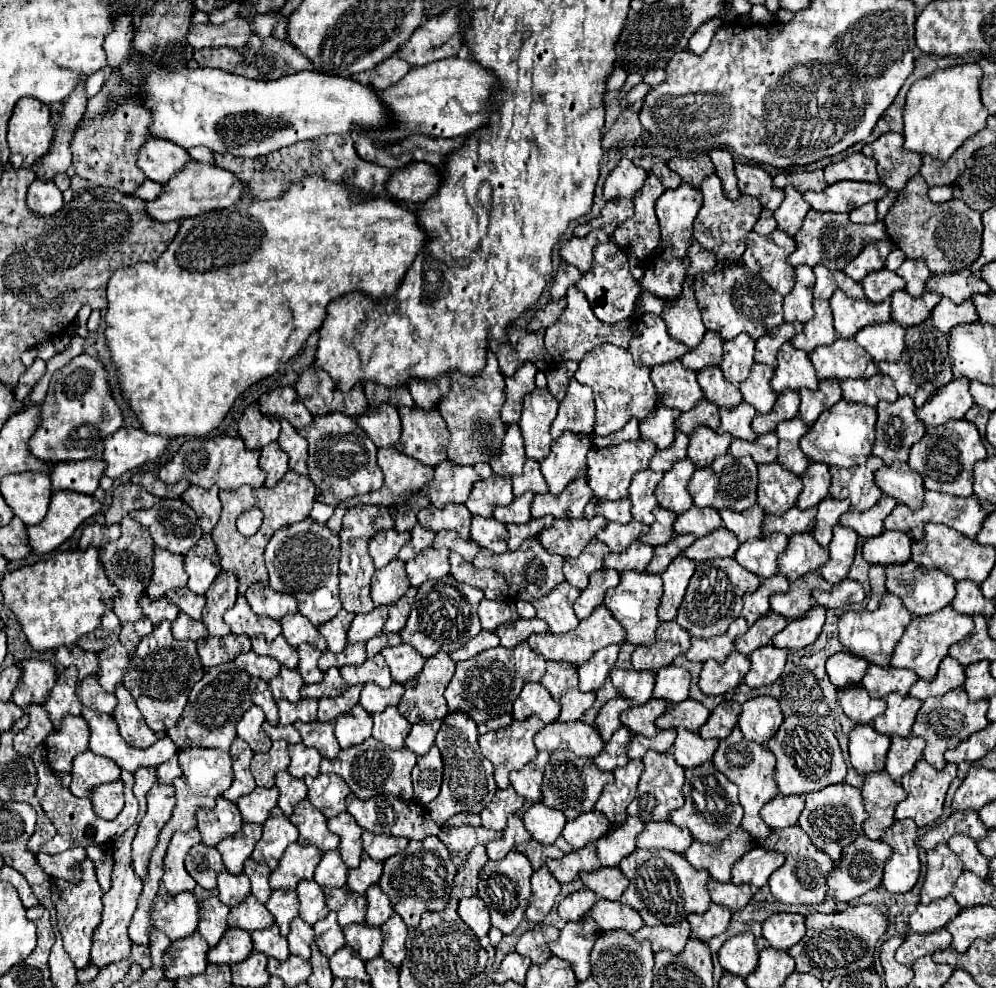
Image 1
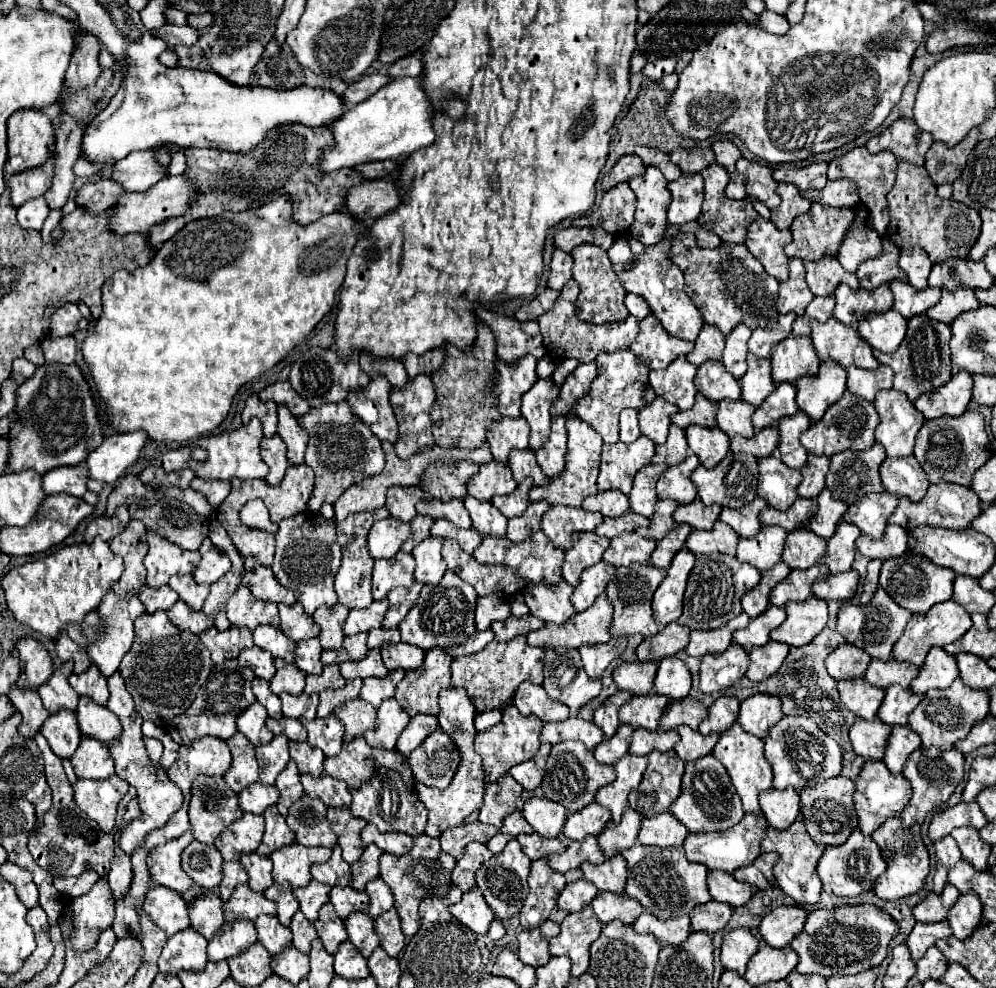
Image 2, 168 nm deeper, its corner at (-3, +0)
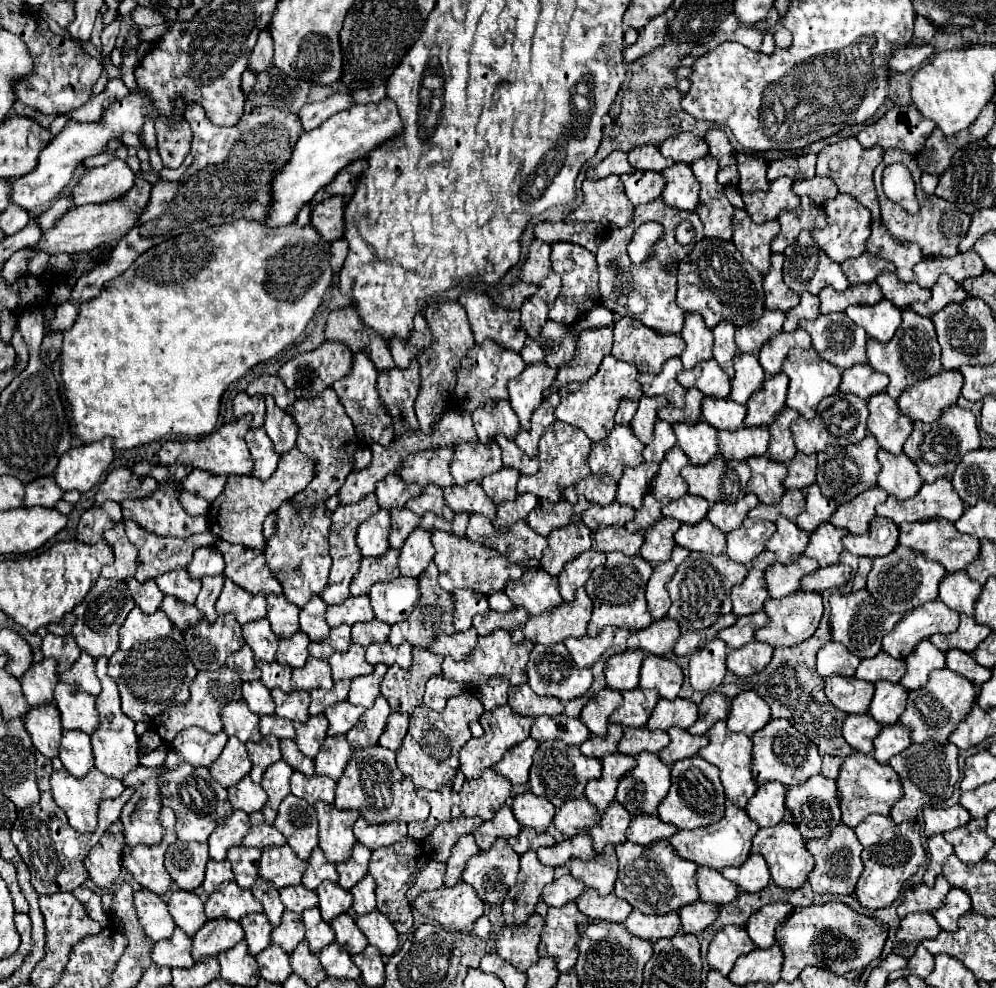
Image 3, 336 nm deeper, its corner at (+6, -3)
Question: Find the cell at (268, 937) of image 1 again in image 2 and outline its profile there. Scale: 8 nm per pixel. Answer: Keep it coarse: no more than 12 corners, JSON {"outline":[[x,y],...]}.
{"outline":[[276,916],[256,918],[258,942],[274,956],[292,932]]}

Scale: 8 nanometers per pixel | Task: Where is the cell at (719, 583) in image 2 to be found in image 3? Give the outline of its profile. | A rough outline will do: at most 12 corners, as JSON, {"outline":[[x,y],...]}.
{"outline":[[691,553],[669,581],[669,617],[699,631],[731,613],[747,567]]}

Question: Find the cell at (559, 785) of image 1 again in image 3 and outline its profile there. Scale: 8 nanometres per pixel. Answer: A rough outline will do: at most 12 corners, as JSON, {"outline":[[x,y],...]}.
{"outline":[[561,741],[533,755],[533,795],[555,807],[583,795],[601,763]]}

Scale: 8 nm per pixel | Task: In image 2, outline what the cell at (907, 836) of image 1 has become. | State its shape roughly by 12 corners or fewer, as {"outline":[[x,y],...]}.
{"outline":[[888,818],[872,832],[886,872],[874,884],[882,900],[916,894],[930,854],[920,824]]}

